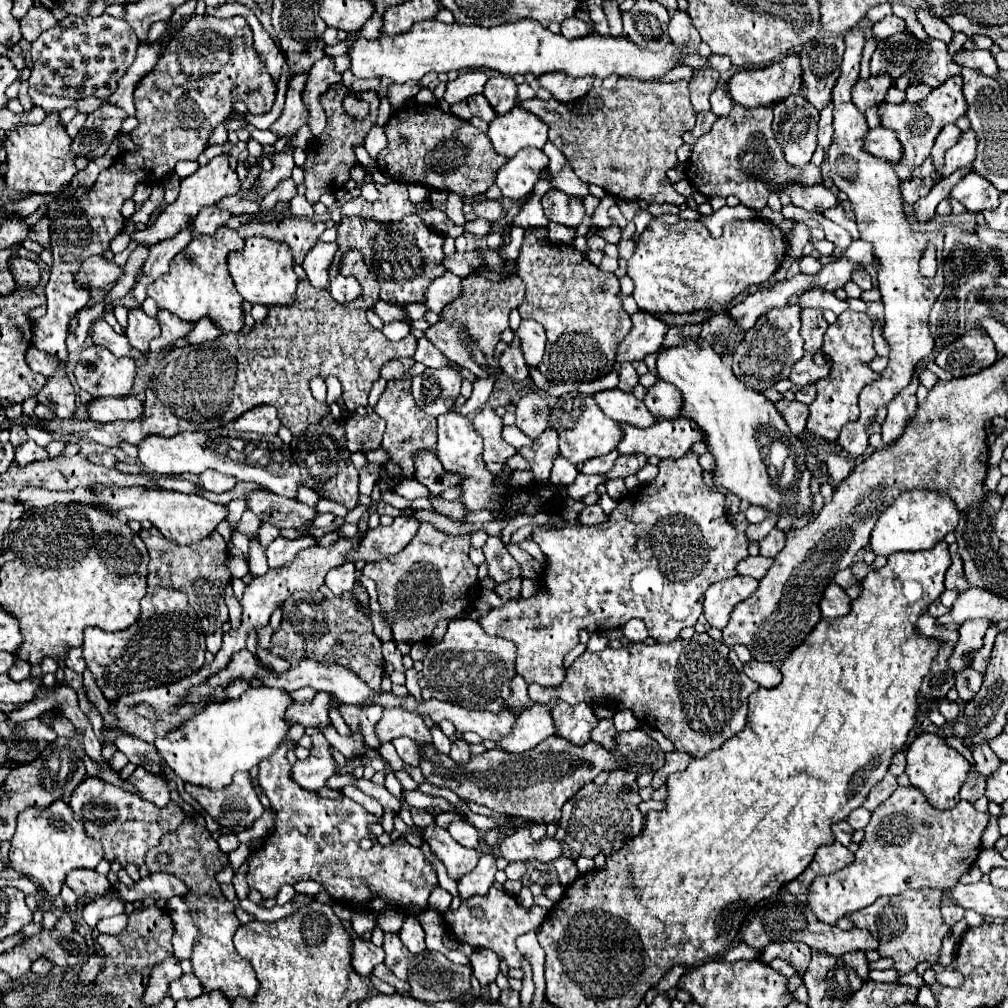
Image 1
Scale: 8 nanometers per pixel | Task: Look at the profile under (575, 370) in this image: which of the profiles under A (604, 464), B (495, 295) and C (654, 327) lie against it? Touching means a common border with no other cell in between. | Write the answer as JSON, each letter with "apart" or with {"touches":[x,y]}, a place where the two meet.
{"A":"apart","B":{"touches":[524,289]},"C":{"touches":[623,339]}}

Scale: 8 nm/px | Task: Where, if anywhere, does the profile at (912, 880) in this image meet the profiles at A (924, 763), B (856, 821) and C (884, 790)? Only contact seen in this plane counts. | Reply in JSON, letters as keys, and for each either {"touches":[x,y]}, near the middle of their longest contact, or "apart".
{"A":{"touches":[930,803]},"B":{"touches":[868,822]},"C":{"touches":[884,800]}}

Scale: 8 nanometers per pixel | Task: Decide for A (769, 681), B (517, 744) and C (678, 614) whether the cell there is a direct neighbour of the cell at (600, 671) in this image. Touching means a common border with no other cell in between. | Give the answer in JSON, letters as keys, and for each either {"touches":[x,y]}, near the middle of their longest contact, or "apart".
{"A":{"touches":[750,678]},"B":{"touches":[543,704]},"C":{"touches":[549,686]}}

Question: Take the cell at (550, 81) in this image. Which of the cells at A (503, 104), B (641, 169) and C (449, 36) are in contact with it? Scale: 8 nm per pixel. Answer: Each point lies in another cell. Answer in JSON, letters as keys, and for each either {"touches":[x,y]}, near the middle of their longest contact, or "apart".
{"A":"apart","B":{"touches":[573,99]},"C":{"touches":[567,75]}}

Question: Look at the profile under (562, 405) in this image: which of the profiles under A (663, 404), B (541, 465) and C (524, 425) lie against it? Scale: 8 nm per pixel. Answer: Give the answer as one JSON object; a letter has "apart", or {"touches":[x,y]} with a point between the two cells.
{"A":"apart","B":{"touches":[558,438]},"C":{"touches":[549,418]}}

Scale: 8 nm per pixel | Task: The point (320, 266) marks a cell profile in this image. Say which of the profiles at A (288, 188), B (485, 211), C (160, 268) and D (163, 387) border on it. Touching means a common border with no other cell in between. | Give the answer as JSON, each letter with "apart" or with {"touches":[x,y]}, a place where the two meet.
{"A":"apart","B":"apart","C":"apart","D":{"touches":[314,286]}}

